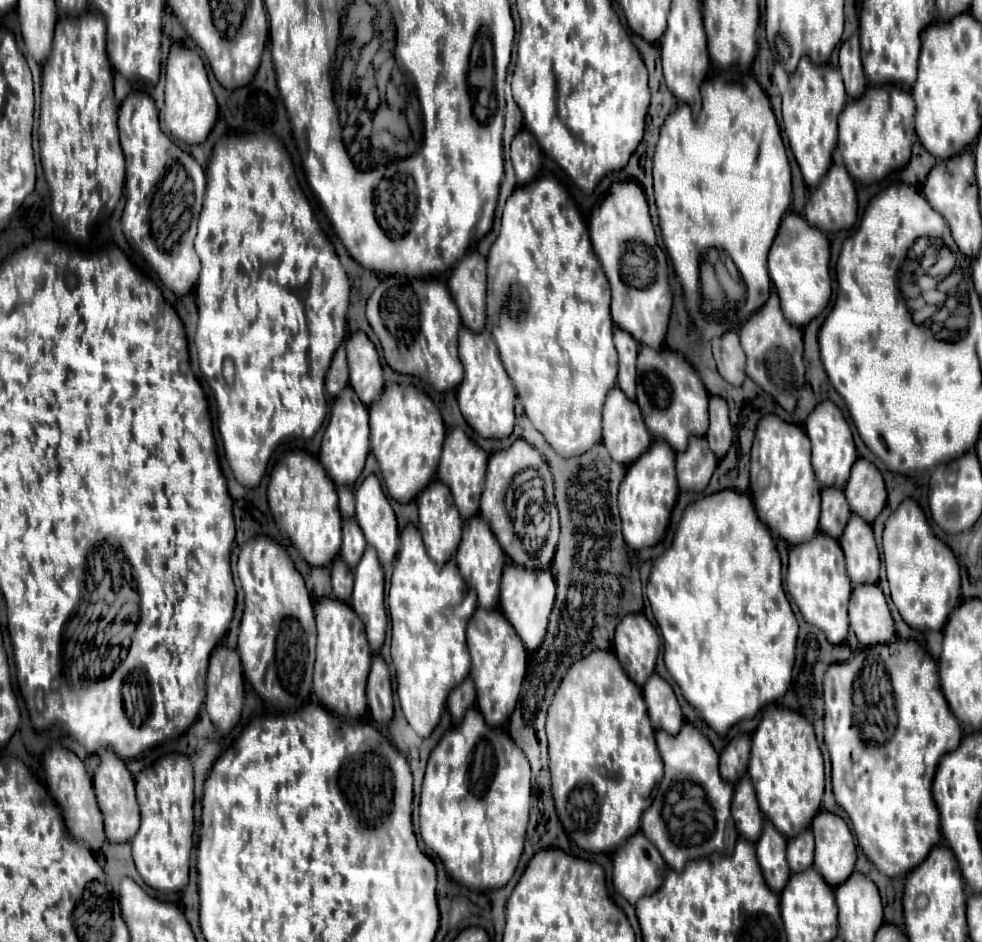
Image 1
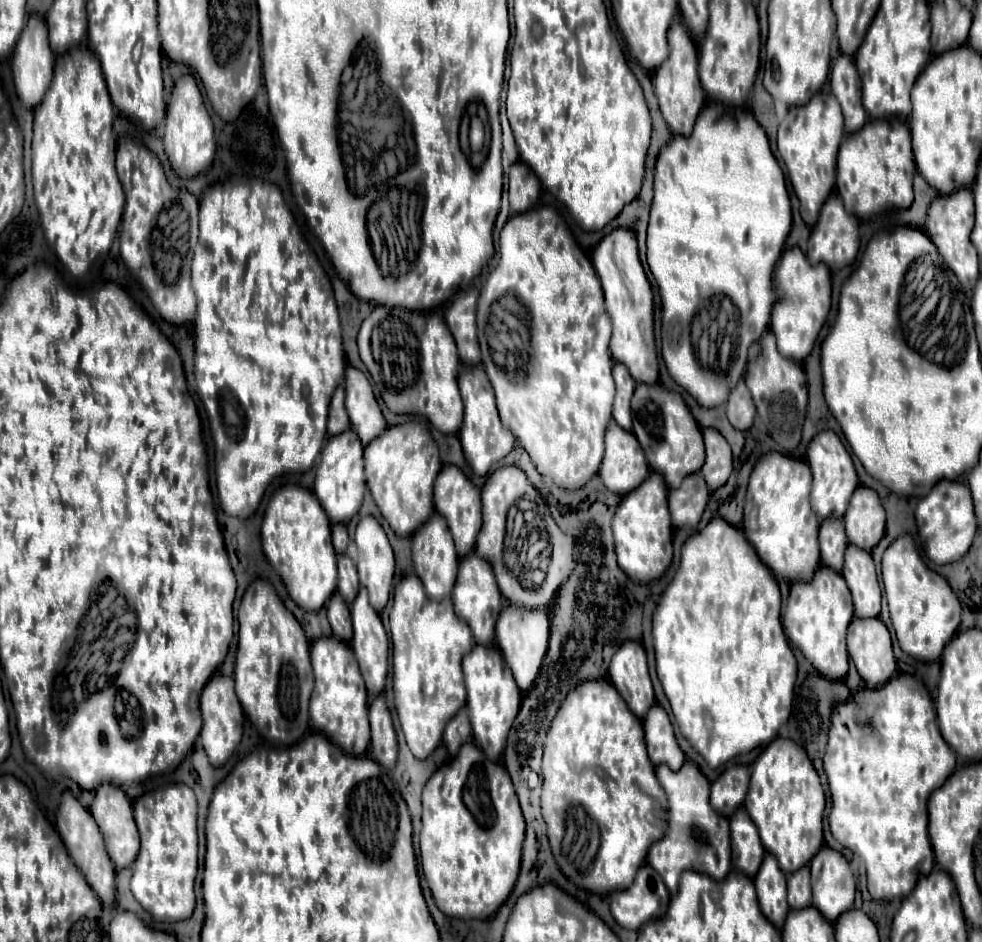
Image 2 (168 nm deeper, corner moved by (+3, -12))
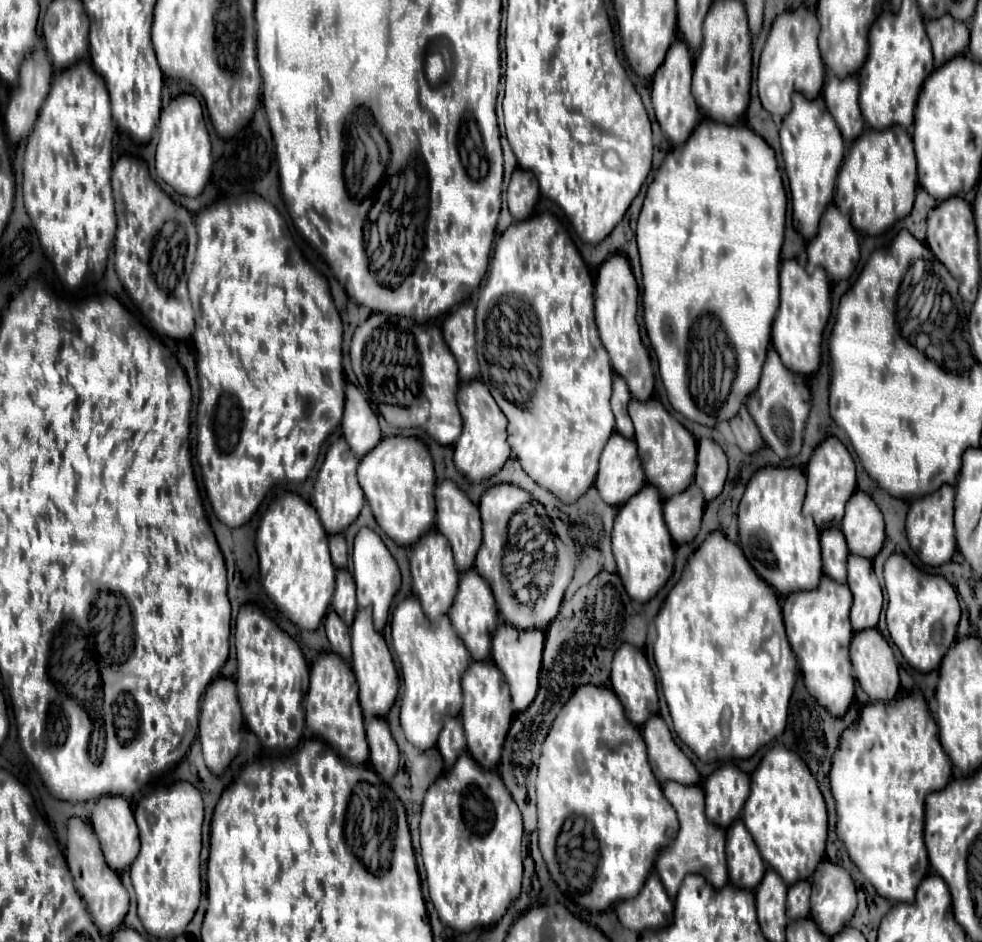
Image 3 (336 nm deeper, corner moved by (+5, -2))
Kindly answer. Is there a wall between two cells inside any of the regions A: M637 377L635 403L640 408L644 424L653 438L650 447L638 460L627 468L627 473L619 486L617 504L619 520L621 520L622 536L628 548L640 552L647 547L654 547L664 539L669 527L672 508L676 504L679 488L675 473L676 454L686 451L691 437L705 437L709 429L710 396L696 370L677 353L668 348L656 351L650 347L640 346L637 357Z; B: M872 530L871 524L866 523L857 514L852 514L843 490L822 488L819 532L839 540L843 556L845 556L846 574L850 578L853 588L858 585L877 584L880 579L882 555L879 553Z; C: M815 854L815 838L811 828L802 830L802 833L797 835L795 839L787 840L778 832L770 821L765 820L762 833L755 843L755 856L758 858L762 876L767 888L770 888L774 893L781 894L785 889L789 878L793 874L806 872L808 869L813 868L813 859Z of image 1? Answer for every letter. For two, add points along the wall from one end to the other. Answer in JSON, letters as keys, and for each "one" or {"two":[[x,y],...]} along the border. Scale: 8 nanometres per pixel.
{"A":{"two":[[653,440],[663,440],[675,454]]},"B":{"two":[[851,513],[845,526],[839,539]]},"C":{"two":[[788,840],[786,845],[786,863],[792,874]]}}

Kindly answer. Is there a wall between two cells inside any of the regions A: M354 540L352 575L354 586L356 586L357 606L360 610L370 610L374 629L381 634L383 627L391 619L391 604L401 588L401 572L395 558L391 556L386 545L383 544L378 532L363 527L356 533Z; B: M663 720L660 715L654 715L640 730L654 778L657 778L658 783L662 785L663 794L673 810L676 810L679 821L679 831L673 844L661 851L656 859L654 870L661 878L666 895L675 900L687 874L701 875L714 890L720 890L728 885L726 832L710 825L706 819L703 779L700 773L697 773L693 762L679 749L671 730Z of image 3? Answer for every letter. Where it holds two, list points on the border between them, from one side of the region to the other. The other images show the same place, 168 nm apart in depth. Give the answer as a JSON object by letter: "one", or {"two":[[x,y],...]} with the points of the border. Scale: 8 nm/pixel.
{"A":"one","B":{"two":[[662,786],[669,781],[679,782],[682,785],[701,786]]}}

